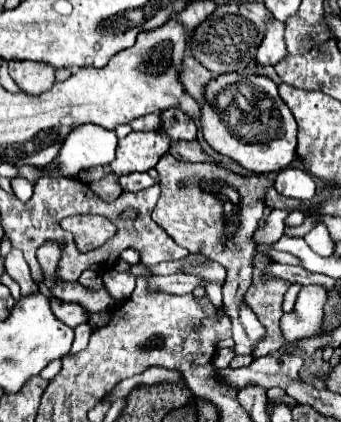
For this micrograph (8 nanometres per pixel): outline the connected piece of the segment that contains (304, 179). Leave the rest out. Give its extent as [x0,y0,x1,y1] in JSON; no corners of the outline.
[274,166,316,200]

